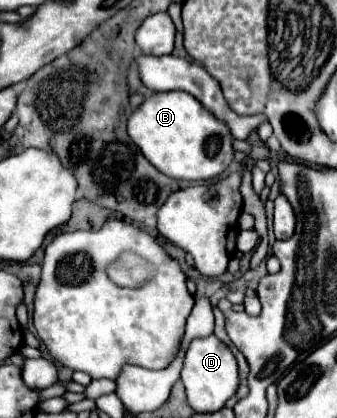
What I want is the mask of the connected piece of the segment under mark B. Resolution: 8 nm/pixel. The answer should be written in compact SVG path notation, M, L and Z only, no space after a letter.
M184 91L146 97L128 119L128 135L150 163L172 179L202 181L218 177L234 155L228 127Z

